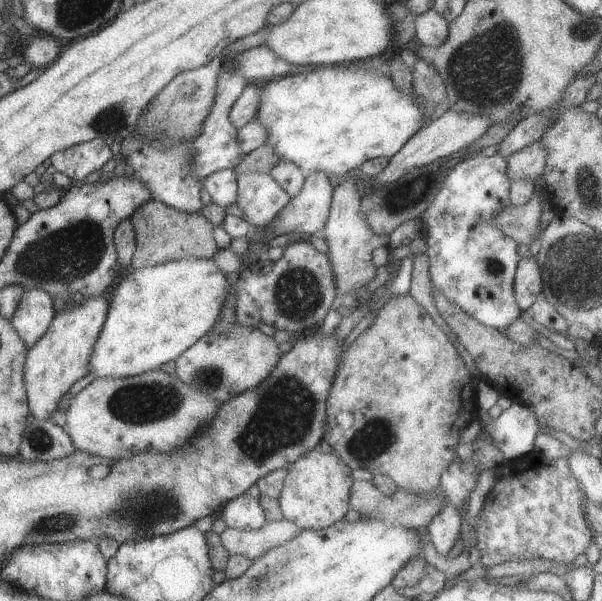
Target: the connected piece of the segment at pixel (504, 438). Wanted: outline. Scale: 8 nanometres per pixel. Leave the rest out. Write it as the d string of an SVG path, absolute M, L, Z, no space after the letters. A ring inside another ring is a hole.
M517 400L497 419L484 413L480 421L484 421L481 422L483 429L491 435L506 461L535 451L535 439L540 427L532 406Z

